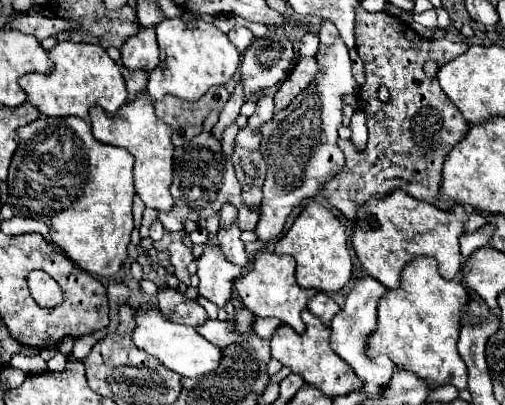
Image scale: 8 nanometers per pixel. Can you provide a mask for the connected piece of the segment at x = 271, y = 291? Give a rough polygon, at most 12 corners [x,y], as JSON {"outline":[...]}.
{"outline":[[255,253],[235,281],[257,317],[277,317],[299,335],[315,291],[295,281],[295,259]]}

